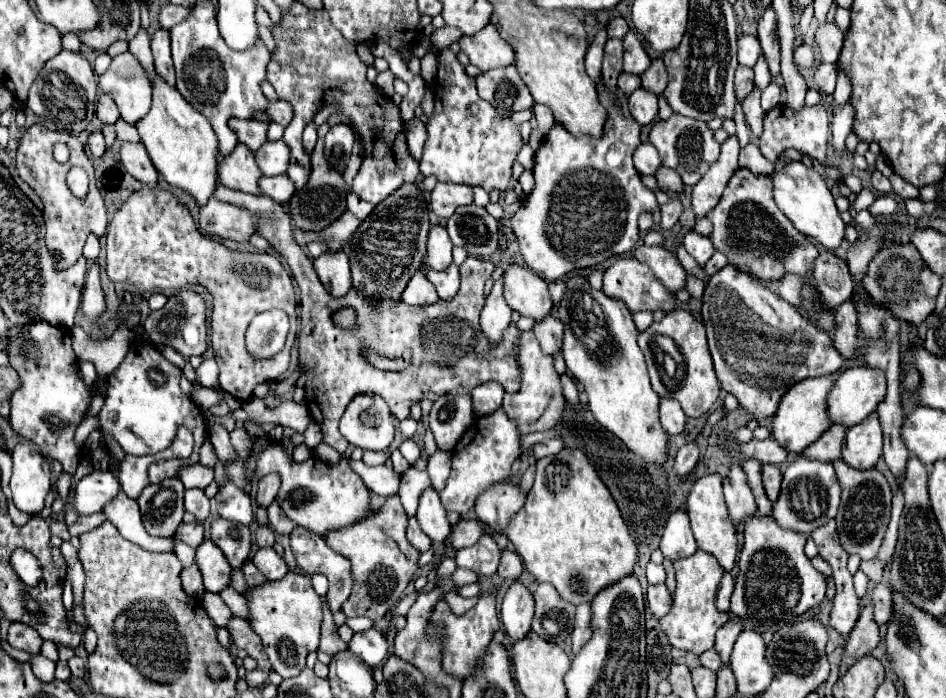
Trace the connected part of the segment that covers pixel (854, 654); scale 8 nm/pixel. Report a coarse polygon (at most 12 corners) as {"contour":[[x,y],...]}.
{"contour":[[872,606],[860,612],[844,656],[858,660],[880,642]]}

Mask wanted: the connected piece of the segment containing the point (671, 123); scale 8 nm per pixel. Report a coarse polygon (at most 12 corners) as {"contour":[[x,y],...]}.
{"contour":[[680,114],[656,122],[662,164],[694,186],[718,158],[708,124]]}

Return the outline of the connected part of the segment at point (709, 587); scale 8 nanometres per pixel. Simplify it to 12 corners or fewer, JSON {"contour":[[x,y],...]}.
{"contour":[[704,550],[676,560],[672,610],[674,648],[714,646],[728,614],[714,606],[724,570]]}

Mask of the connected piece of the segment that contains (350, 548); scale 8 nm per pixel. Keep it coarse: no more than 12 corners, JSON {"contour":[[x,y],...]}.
{"contour":[[400,496],[324,536],[352,564],[346,618],[380,620],[420,552]]}

